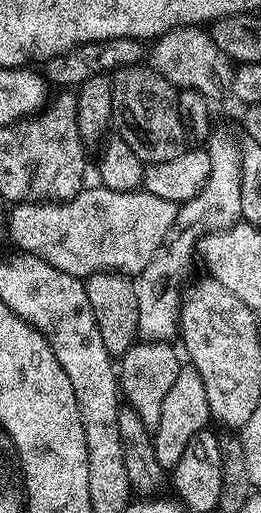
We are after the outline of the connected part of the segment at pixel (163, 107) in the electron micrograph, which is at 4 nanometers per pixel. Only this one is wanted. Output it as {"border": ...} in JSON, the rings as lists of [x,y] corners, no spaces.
{"border":[[[131,64],[129,68],[117,68],[112,77],[112,124],[115,135],[120,136],[138,154],[145,165],[158,162],[170,162],[170,158],[178,158],[186,150],[186,133],[182,126],[182,118],[178,118],[177,89],[162,74],[158,74],[151,66]]]}

